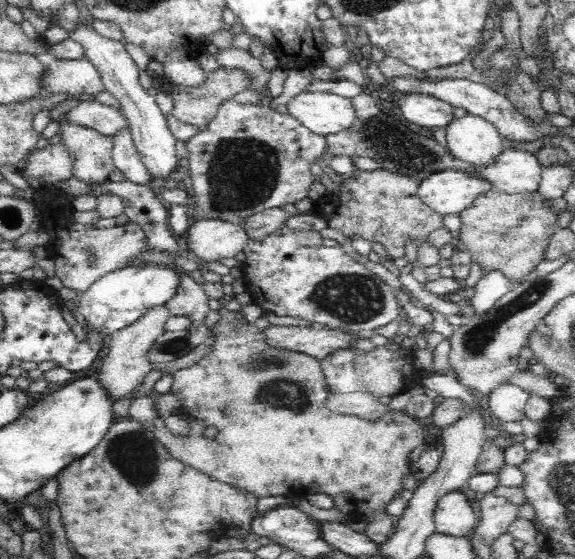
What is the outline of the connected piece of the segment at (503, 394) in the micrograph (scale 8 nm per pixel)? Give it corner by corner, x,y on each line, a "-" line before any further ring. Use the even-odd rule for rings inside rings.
502,383
489,394
489,408
501,423
524,419
524,409
530,393
512,384

